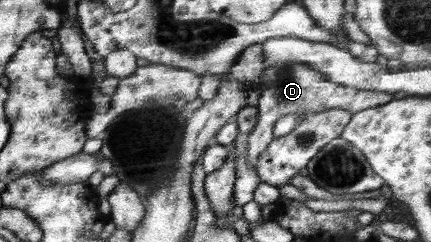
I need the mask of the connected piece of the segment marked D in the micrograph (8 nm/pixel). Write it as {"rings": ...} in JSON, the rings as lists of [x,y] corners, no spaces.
{"rings":[[[282,61],[268,65],[256,81],[256,86],[262,89],[262,94],[258,98],[258,121],[256,127],[248,135],[248,163],[250,167],[256,168],[258,159],[263,152],[269,148],[273,142],[273,128],[277,121],[283,116],[292,114],[316,114],[334,108],[350,110],[352,114],[365,111],[368,108],[380,107],[394,99],[395,94],[391,92],[369,92],[369,91],[349,91],[339,84],[334,83],[325,76],[325,73],[318,72],[306,63],[296,61]]]}

